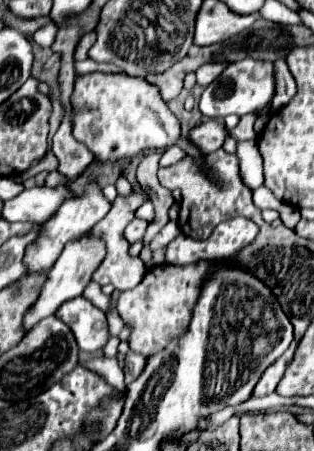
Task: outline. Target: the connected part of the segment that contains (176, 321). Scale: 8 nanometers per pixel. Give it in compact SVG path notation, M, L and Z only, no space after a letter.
M197 262L189 266L155 266L149 268L145 278L133 288L119 292L117 312L125 326L131 328L129 348L147 356L155 350L163 350L171 338L179 338L187 328L187 318L191 318L191 306L199 296L199 286L211 270L209 262Z

